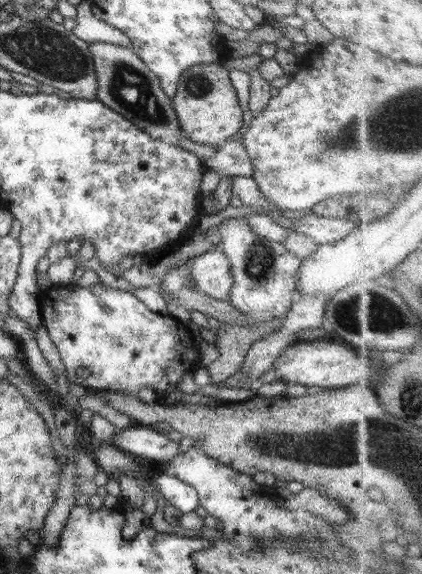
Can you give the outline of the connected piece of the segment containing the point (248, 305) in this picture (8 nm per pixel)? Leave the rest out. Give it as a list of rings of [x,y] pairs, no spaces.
[[[239,218],[224,220],[218,235],[221,235],[219,248],[228,256],[233,276],[233,287],[227,301],[242,312],[241,325],[256,325],[277,317],[283,318],[299,294],[296,290],[297,272],[302,260],[287,252],[281,243],[257,236],[249,224]]]

